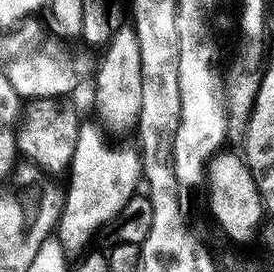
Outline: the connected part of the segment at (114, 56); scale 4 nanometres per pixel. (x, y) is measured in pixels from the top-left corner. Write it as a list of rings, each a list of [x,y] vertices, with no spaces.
[[[134,26],[122,27],[112,34],[105,49],[107,53],[103,57],[103,64],[95,75],[95,111],[99,114],[98,122],[115,135],[134,132],[138,128],[141,113],[141,49]]]

